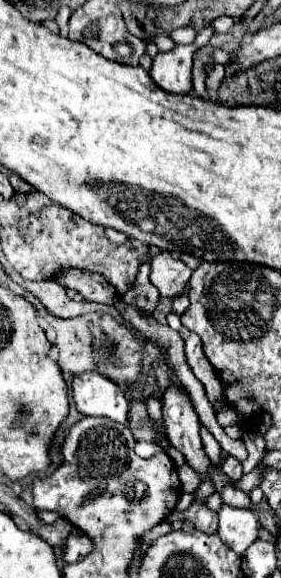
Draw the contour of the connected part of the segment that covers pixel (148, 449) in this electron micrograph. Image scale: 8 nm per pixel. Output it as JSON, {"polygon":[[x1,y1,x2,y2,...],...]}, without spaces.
{"polygon":[[139,441,138,443,136,443,134,451,142,458,149,458,155,453,163,451,163,449,156,444]]}

